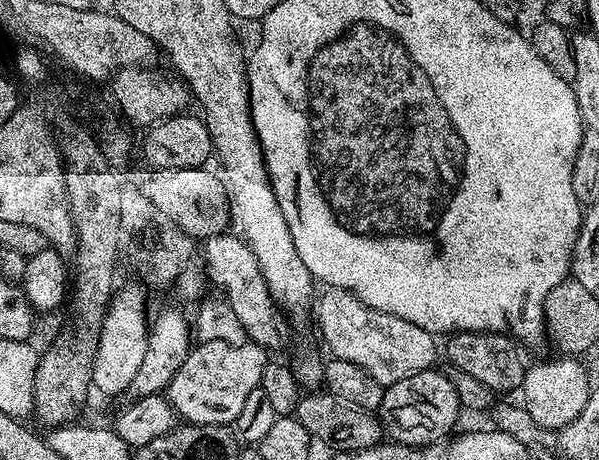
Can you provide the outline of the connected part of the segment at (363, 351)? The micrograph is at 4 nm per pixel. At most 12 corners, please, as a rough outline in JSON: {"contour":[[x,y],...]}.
{"contour":[[347,290],[316,298],[333,357],[383,388],[435,365],[435,335]]}

